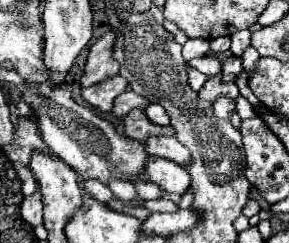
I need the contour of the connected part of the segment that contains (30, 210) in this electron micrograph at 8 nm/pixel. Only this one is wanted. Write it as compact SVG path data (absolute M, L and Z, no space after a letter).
M35 191L31 197L25 197L23 207L21 207L21 217L27 221L31 227L43 225L43 203L39 191Z

